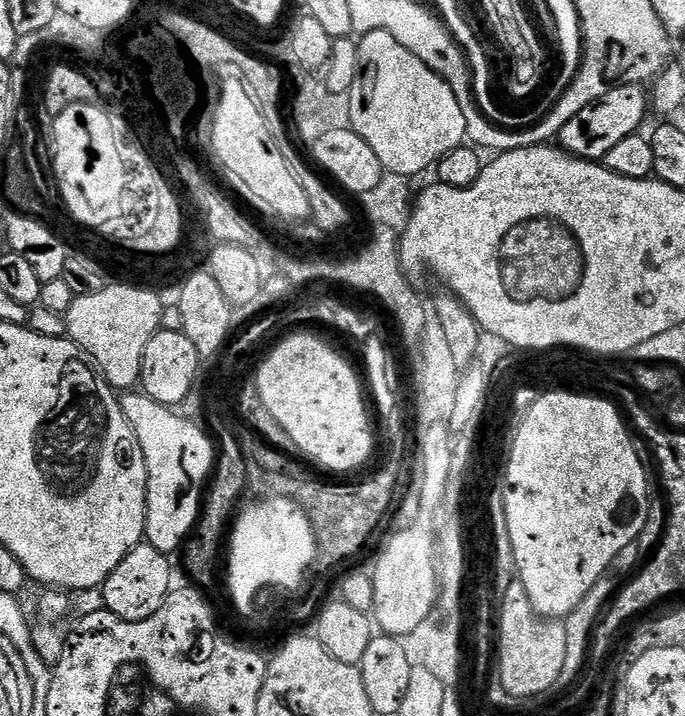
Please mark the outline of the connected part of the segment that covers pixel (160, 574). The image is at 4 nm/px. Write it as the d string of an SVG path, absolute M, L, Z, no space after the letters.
M142 542L134 550L130 550L130 554L126 554L126 558L122 558L118 566L114 566L110 578L103 582L105 609L126 622L142 622L150 618L174 588L172 564L168 560L171 560L169 553L160 552L147 542Z

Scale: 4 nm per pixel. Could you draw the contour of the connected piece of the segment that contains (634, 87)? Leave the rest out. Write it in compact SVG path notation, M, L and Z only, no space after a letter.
M621 82L617 88L616 85L609 87L603 98L586 106L582 114L574 114L574 118L562 126L558 137L559 147L569 156L578 156L581 160L603 161L604 156L610 154L610 149L622 142L622 138L635 136L641 131L640 123L647 112L650 112L650 96L645 85Z

